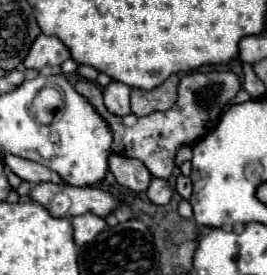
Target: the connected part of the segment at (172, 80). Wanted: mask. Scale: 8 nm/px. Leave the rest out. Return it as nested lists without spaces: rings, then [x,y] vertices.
[[[174,74],[154,90],[132,88],[132,114],[146,116],[158,110],[170,110],[178,100],[178,82],[180,78]]]

